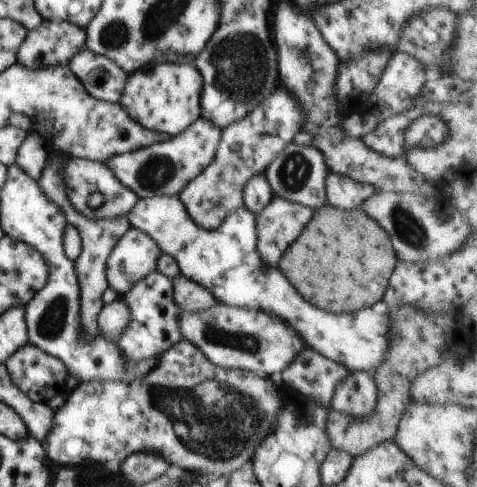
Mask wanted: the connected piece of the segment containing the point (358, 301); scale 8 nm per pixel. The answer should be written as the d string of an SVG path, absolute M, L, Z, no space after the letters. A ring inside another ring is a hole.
M326 204L313 211L306 230L286 250L278 267L282 268L286 278L296 278L290 280L292 286L310 304L328 312L354 312L372 306L382 298L398 263L388 234L372 218L368 218L364 211L342 210ZM306 286L310 286L314 292L310 290L308 294Z

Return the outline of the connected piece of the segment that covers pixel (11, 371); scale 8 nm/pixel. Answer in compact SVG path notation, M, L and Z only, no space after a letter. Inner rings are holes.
M28 343L5 362L10 380L30 400L47 403L54 396L67 394L67 368L62 360Z

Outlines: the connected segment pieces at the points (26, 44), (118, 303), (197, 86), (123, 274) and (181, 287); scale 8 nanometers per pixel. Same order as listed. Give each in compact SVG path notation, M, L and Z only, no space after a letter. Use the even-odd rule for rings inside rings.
M43 19L38 28L27 33L18 51L17 63L30 70L69 66L74 54L87 48L86 37L86 28L80 28L74 22Z
M118 297L112 303L105 304L98 315L98 326L104 338L118 342L122 332L130 326L130 308L126 302Z
M157 63L128 75L119 103L138 124L172 137L200 117L202 89L202 76L193 64Z
M131 226L122 235L122 238L118 239L116 246L108 256L106 263L107 283L118 295L128 294L136 282L144 280L148 274L156 271L160 256L162 256L162 252L156 242L142 230Z
M182 273L174 278L173 284L174 302L186 312L202 312L220 305L220 302L214 300L214 294L210 294L210 290L186 278Z

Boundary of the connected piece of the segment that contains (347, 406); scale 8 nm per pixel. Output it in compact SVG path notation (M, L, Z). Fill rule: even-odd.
M350 371L350 374L338 384L331 409L350 418L368 418L378 404L378 386L372 373Z

